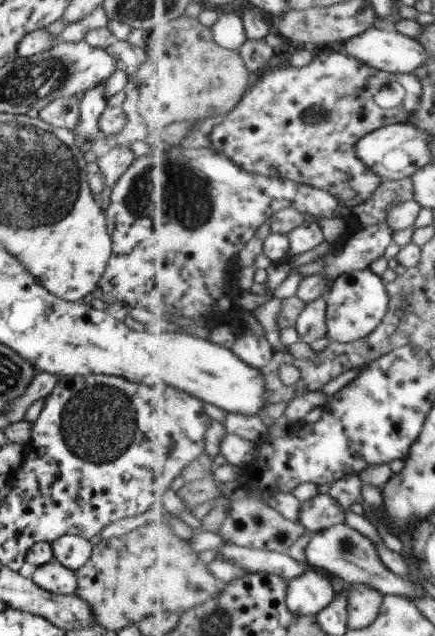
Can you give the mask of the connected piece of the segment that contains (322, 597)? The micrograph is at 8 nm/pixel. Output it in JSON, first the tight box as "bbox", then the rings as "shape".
{"bbox":[288,568,338,616],"shape":[[[317,568],[293,579],[288,592],[291,611],[298,615],[318,616],[338,597],[331,580],[329,574],[325,575]]]}

